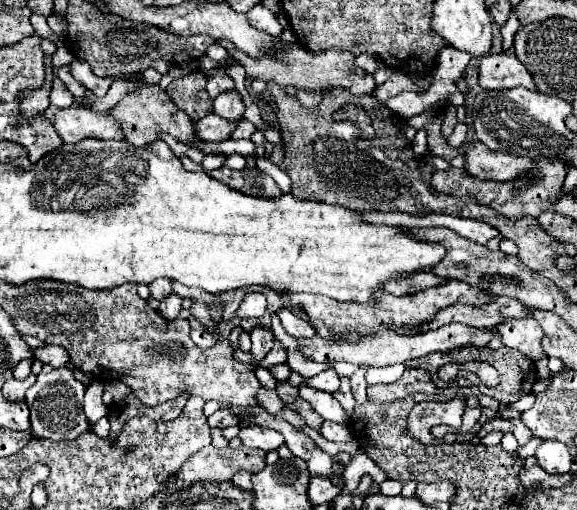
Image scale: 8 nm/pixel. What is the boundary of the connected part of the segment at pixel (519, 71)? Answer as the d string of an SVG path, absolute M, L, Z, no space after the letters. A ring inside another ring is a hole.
M510 53L482 57L478 67L478 83L482 89L494 89L494 91L512 89L520 85L530 91L536 89L532 75L516 59L516 55L510 55Z

